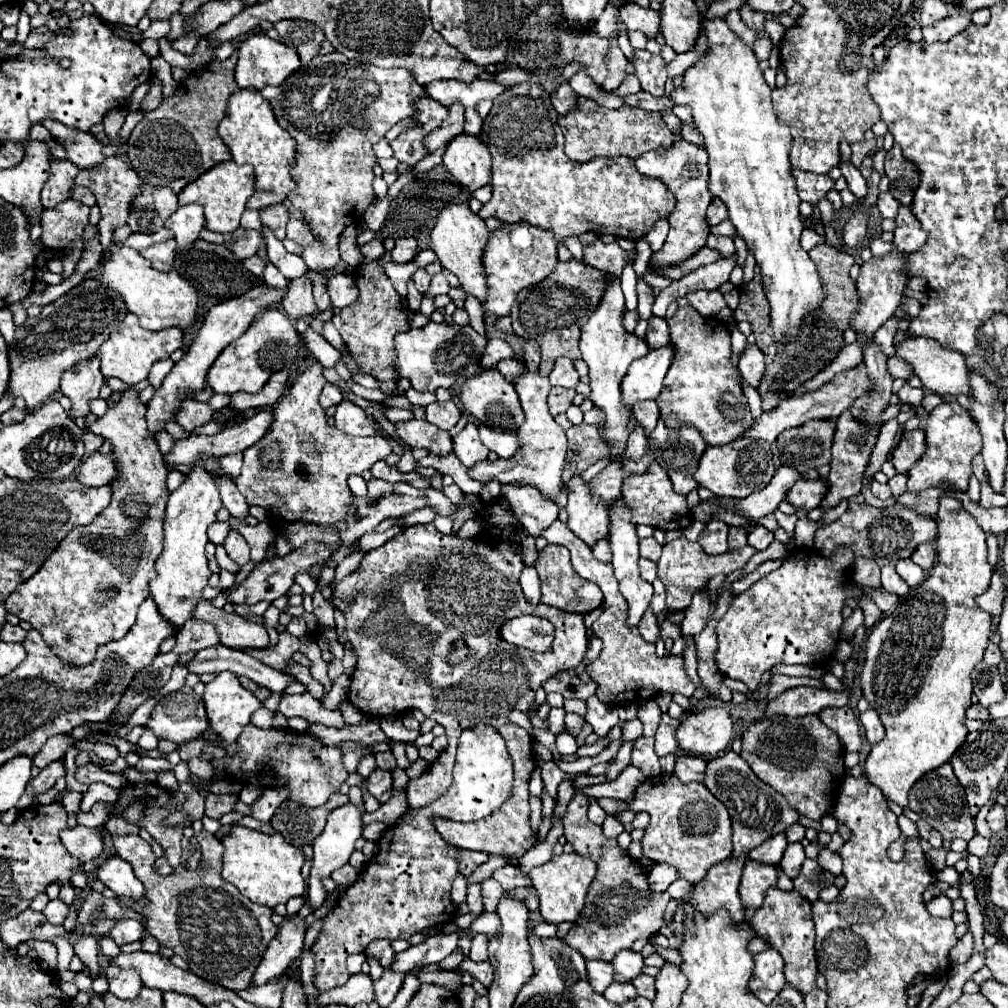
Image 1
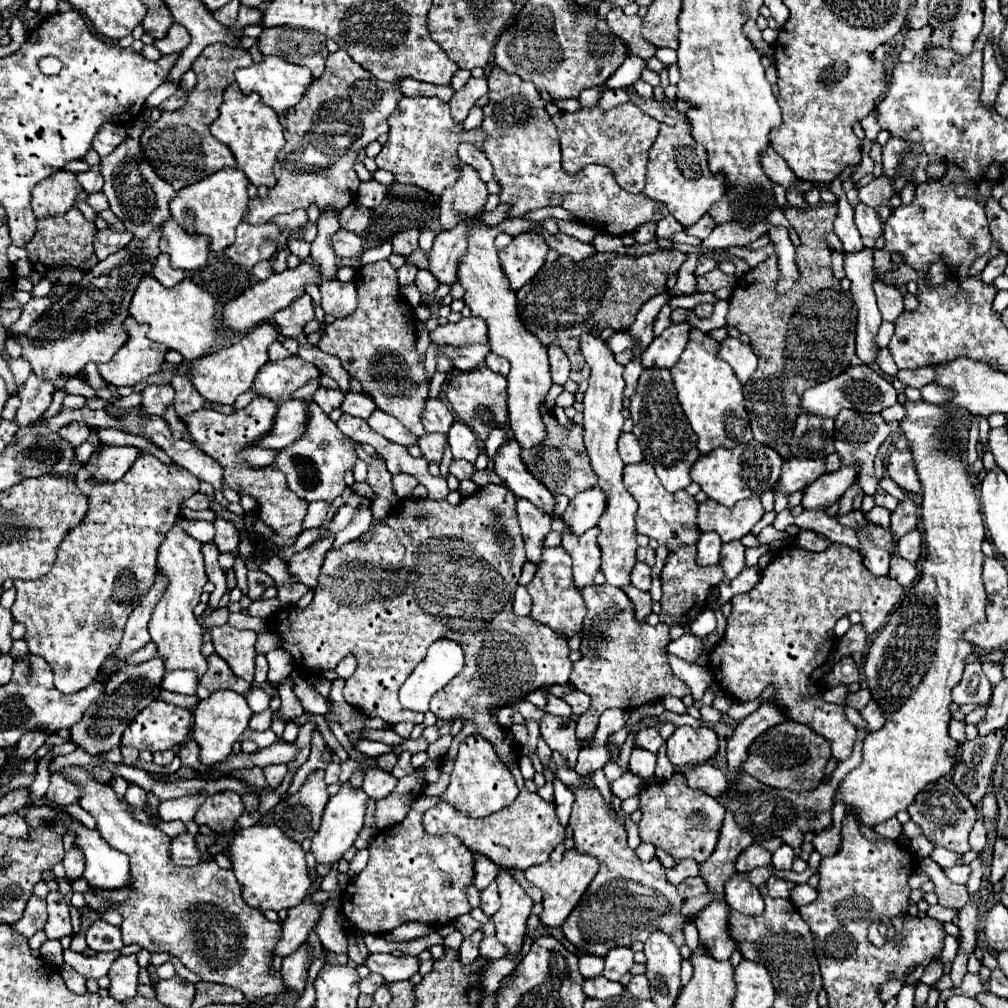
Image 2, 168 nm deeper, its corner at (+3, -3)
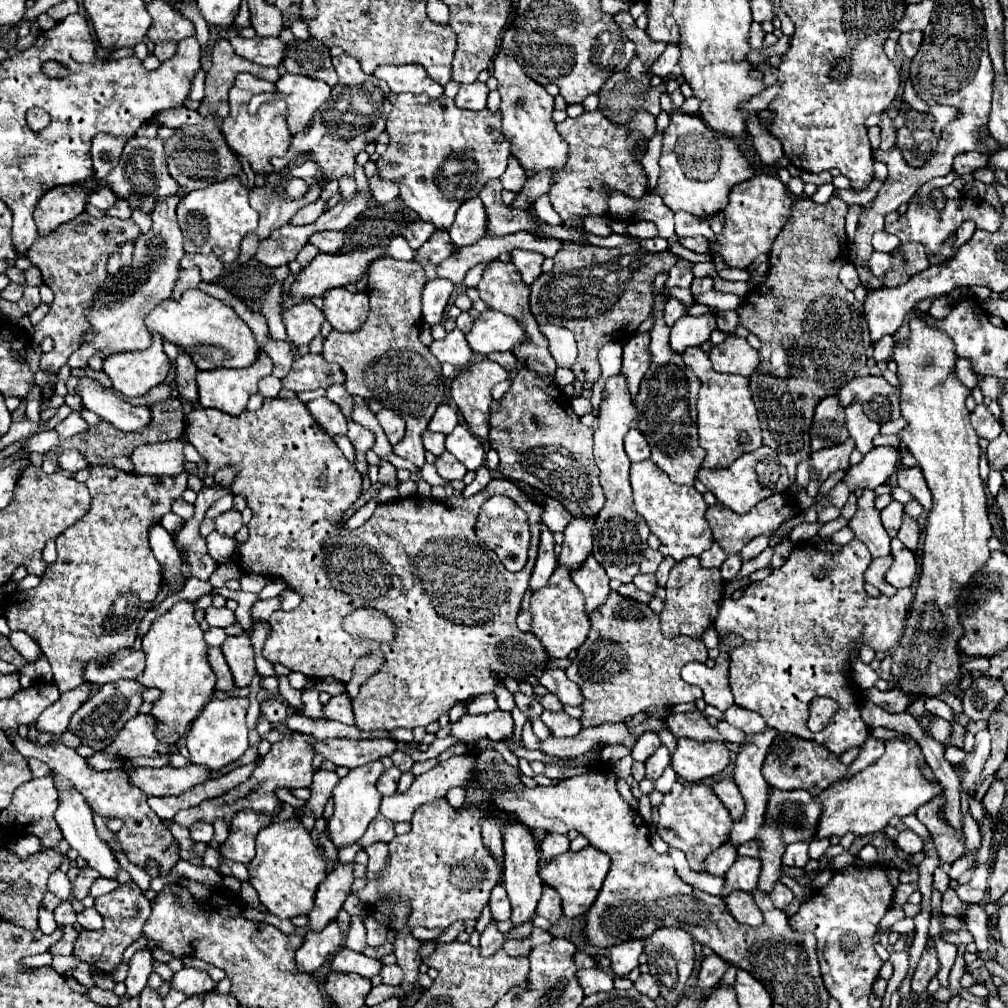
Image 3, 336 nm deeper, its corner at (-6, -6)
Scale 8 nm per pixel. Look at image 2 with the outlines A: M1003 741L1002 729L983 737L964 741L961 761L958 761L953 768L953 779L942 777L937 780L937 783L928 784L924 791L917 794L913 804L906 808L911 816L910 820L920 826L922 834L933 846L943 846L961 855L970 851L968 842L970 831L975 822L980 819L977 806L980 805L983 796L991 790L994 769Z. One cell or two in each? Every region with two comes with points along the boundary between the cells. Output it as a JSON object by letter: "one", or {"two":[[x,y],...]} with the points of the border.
{"A":{"two":[[952,780],[954,785],[976,806]]}}

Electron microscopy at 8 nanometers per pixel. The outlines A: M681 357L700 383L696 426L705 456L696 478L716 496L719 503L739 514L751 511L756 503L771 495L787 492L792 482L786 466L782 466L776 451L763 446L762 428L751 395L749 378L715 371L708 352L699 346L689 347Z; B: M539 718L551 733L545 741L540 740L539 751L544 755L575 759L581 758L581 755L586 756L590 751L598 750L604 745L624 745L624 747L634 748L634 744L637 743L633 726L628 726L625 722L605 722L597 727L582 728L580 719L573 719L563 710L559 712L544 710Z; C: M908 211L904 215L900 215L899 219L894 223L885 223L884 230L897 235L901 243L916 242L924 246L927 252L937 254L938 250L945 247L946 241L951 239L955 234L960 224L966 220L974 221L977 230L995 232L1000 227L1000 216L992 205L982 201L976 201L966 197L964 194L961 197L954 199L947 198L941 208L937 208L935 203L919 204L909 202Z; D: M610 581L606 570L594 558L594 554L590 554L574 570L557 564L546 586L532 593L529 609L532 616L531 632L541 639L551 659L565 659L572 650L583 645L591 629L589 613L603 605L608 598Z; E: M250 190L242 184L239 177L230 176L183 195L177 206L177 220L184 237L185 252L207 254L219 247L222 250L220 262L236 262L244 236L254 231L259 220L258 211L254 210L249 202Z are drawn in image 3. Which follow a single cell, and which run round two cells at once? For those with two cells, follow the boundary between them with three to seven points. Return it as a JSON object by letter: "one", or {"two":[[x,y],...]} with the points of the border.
{"A":{"two":[[763,446],[743,452],[727,466],[702,468]]},"B":{"two":[[583,728],[573,736],[551,736]]},"C":"one","D":{"two":[[571,570],[571,578],[583,594],[584,608],[588,613]]},"E":"one"}

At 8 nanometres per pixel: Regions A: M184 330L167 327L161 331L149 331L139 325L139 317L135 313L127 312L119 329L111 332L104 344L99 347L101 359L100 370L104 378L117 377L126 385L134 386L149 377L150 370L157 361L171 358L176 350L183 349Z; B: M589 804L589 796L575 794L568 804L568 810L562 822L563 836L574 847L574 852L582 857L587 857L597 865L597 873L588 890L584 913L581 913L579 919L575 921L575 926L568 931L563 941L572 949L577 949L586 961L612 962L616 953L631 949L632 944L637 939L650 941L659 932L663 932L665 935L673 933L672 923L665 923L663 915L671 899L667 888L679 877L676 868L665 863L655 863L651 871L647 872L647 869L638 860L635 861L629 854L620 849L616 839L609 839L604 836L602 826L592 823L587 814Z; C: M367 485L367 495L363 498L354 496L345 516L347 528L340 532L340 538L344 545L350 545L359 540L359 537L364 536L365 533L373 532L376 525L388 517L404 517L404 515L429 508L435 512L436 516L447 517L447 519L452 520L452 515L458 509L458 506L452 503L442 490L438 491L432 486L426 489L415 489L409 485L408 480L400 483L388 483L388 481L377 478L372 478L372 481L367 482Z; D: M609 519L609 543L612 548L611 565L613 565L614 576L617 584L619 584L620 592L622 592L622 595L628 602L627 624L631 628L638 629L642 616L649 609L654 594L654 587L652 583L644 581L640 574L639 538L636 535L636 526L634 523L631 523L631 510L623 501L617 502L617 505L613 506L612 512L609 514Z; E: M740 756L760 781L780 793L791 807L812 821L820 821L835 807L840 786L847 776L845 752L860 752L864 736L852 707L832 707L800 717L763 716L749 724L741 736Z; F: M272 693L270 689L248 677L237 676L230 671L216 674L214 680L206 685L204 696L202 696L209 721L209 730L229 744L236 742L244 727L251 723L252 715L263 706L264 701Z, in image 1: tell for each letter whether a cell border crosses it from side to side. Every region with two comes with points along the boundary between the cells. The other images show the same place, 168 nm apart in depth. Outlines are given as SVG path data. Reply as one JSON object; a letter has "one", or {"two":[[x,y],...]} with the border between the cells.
{"A":"one","B":{"two":[[649,872],[646,876],[648,888],[655,893],[666,892]]},"C":"one","D":"one","E":{"two":[[819,714],[819,717],[837,735],[845,751]]},"F":{"two":[[239,676],[239,682],[262,704]]}}

